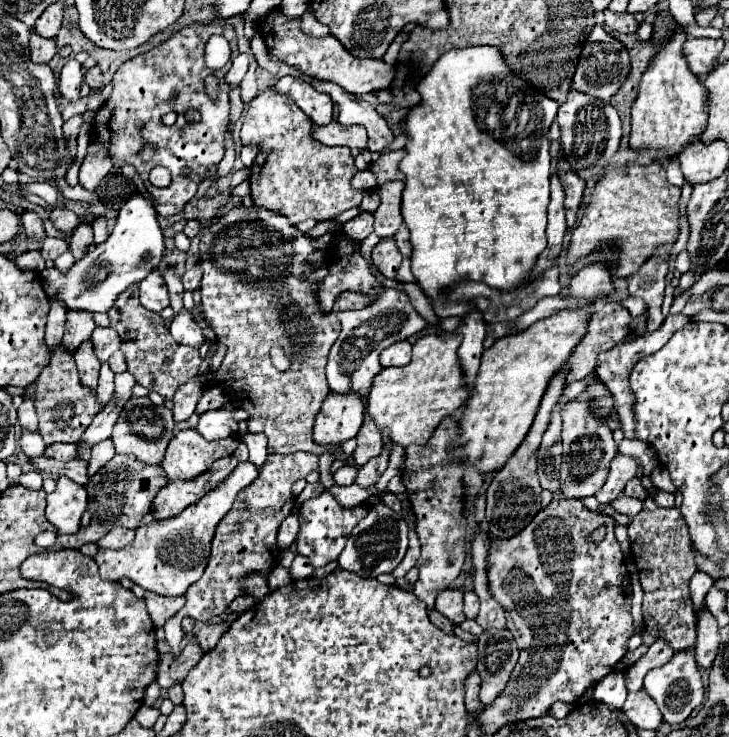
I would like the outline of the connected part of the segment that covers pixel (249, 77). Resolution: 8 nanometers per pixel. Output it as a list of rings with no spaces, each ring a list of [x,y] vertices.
[[[254,56],[250,58],[249,68],[240,84],[240,98],[242,98],[242,104],[244,108],[248,108],[250,100],[258,96],[258,84],[256,84],[255,71],[258,68],[258,63]]]

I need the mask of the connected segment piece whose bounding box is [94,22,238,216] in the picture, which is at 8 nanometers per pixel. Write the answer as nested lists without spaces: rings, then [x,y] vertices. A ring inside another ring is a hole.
[[[226,22],[196,24],[196,26],[182,28],[176,36],[172,36],[160,48],[154,48],[148,54],[140,54],[140,56],[124,62],[118,68],[118,72],[114,74],[112,98],[98,112],[98,122],[94,126],[94,138],[100,140],[110,150],[110,156],[114,160],[114,168],[120,168],[124,162],[128,162],[138,170],[140,178],[146,184],[146,190],[150,192],[150,196],[154,200],[154,208],[156,208],[158,216],[174,216],[174,214],[182,212],[186,202],[190,202],[194,198],[194,194],[198,190],[198,184],[216,174],[218,164],[220,164],[220,160],[224,156],[224,132],[226,132],[228,110],[230,110],[230,102],[228,102],[228,90],[230,88],[224,82],[224,74],[230,70],[230,62],[220,70],[210,70],[204,64],[204,46],[206,46],[206,42],[208,42],[208,38],[212,34],[220,34],[220,36],[224,36],[228,40],[228,44],[232,48],[232,60],[234,60],[238,56],[236,32]],[[210,74],[214,74],[218,78],[218,82],[220,82],[216,100],[212,100],[204,90],[204,78],[210,76]],[[166,112],[176,112],[178,114],[178,118],[176,118],[176,122],[172,126],[162,124],[162,116]],[[144,144],[154,144],[156,146],[156,156],[152,160],[148,160],[148,162],[144,162],[140,158],[140,150],[142,150]],[[154,166],[166,166],[172,172],[172,184],[168,188],[156,188],[156,186],[150,184],[148,172]]]

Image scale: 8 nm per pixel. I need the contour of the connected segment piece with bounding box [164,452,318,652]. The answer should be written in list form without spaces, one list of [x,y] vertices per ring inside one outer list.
[[[306,452],[270,454],[264,468],[260,470],[260,476],[238,494],[232,510],[224,516],[224,520],[216,528],[216,534],[212,540],[212,556],[206,566],[206,572],[196,584],[188,588],[186,604],[164,624],[166,640],[174,652],[180,650],[180,642],[182,642],[180,620],[184,616],[208,622],[224,614],[230,602],[244,594],[244,586],[240,582],[242,578],[250,574],[268,576],[278,566],[280,552],[276,544],[276,532],[280,522],[294,508],[294,498],[290,488],[296,480],[308,476],[316,468],[318,468],[318,456],[314,454],[306,454]]]

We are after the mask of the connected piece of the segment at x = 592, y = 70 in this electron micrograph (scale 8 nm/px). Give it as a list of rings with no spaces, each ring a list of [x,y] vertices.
[[[596,26],[590,34],[590,54],[582,56],[578,60],[578,68],[572,80],[572,88],[584,94],[590,94],[594,98],[602,98],[602,100],[610,100],[612,94],[616,94],[616,90],[622,86],[622,82],[626,80],[630,72],[630,58],[628,58],[628,50],[616,40],[612,38],[604,28]]]

